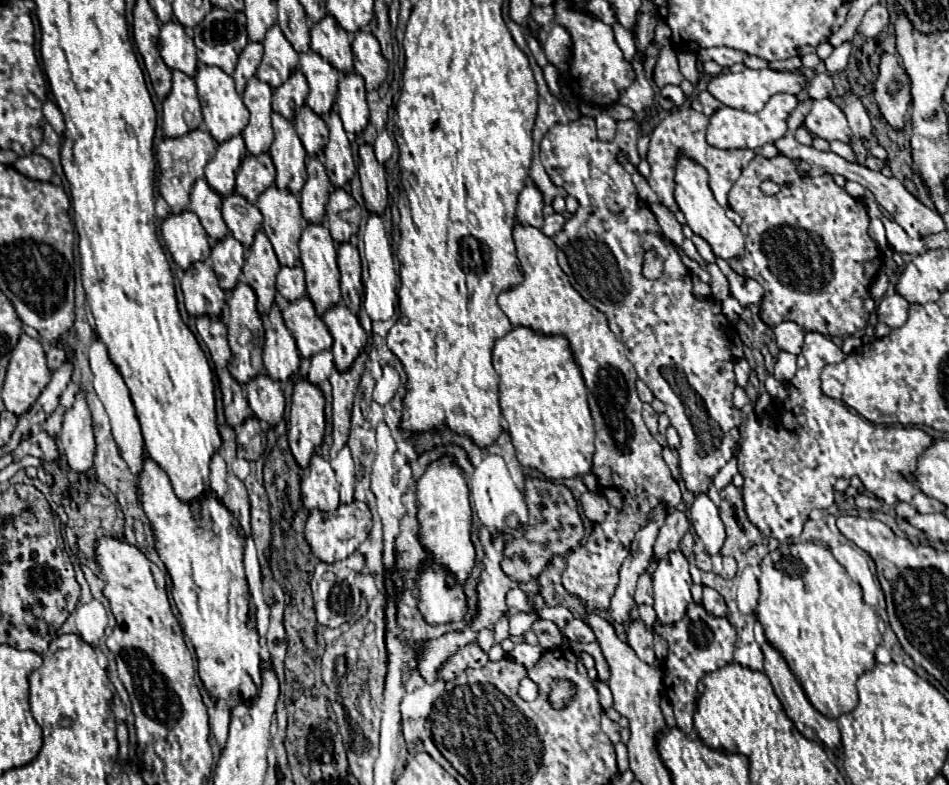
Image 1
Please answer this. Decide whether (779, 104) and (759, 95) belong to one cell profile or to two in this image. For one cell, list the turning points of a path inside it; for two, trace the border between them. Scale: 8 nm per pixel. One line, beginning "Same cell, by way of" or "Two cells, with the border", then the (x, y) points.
Two cells, with the border (724, 106), (756, 113), (765, 107), (773, 95), (793, 94), (799, 96)

